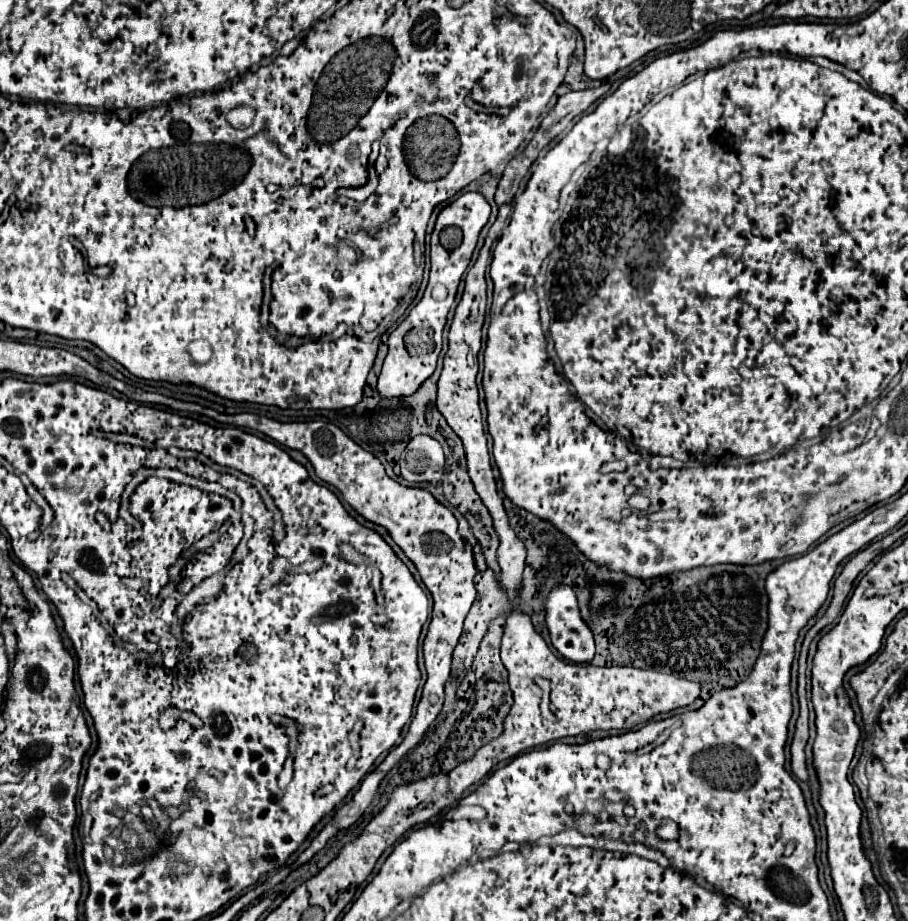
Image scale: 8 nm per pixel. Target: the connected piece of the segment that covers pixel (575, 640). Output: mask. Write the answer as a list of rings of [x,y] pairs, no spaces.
[[[558,584],[550,590],[550,594],[546,598],[546,628],[550,632],[552,646],[566,660],[576,662],[576,664],[588,664],[594,658],[594,636],[592,636],[592,630],[588,628],[588,624],[584,622],[584,618],[580,616],[578,600],[570,586]]]

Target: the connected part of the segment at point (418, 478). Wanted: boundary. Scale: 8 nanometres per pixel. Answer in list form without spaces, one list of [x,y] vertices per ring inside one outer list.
[[[414,436],[400,456],[400,470],[408,482],[438,482],[444,472],[442,446],[430,436]]]

